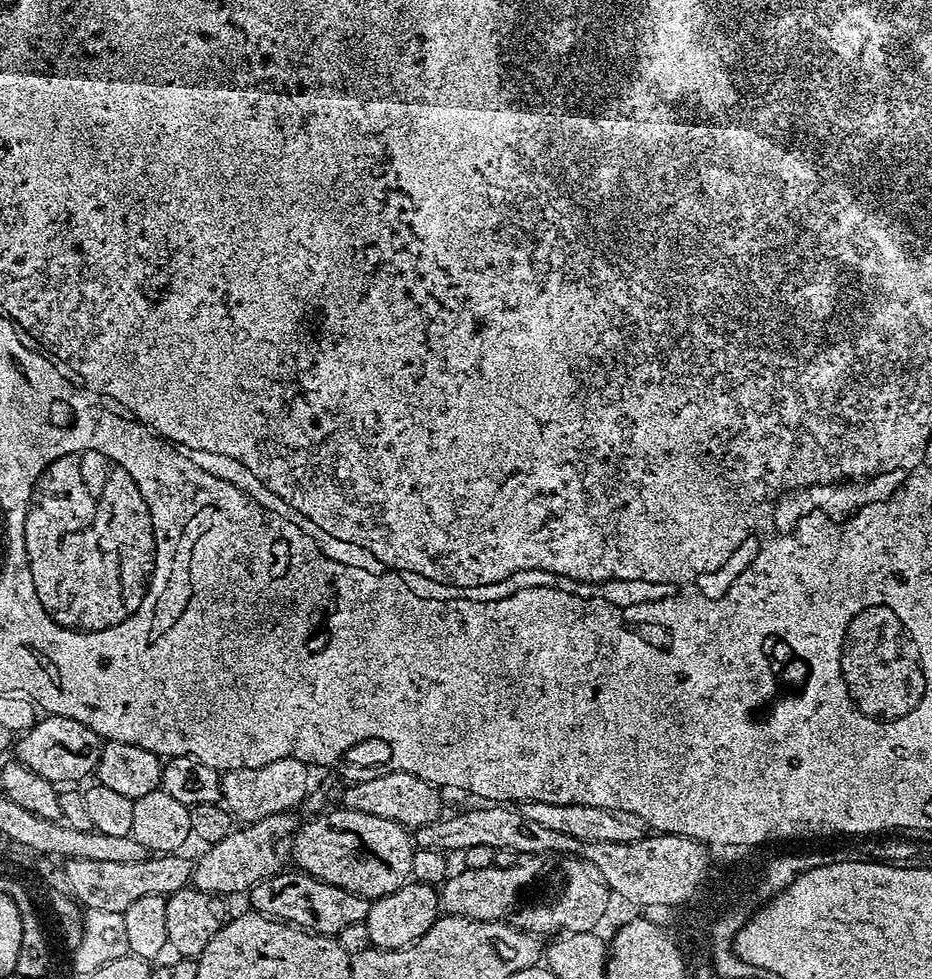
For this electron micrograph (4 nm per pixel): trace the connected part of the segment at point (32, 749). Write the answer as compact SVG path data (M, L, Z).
M45 715L37 719L32 729L17 740L14 744L15 759L22 766L34 770L34 774L42 774L42 778L57 786L72 786L75 780L87 781L100 764L100 755L104 749L100 736L94 734L90 726L82 726L82 722L74 722L74 718L61 716Z

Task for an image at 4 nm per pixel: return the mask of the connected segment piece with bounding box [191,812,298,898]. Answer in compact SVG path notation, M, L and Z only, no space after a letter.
M292 812L274 814L253 824L237 827L226 838L222 838L222 842L207 845L203 849L204 853L198 858L195 857L191 887L206 894L232 898L235 892L247 893L267 876L275 876L282 868L280 843L283 840L285 843L298 827L298 820L294 817Z

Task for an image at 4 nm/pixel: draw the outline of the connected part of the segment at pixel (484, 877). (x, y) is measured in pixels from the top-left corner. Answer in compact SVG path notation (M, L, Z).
M520 856L514 866L497 868L495 866L486 870L470 870L464 868L460 872L453 871L439 889L440 907L449 916L474 918L475 920L503 921L504 916L517 907L520 895L524 888L528 888L540 876L540 871L546 863L543 856Z

